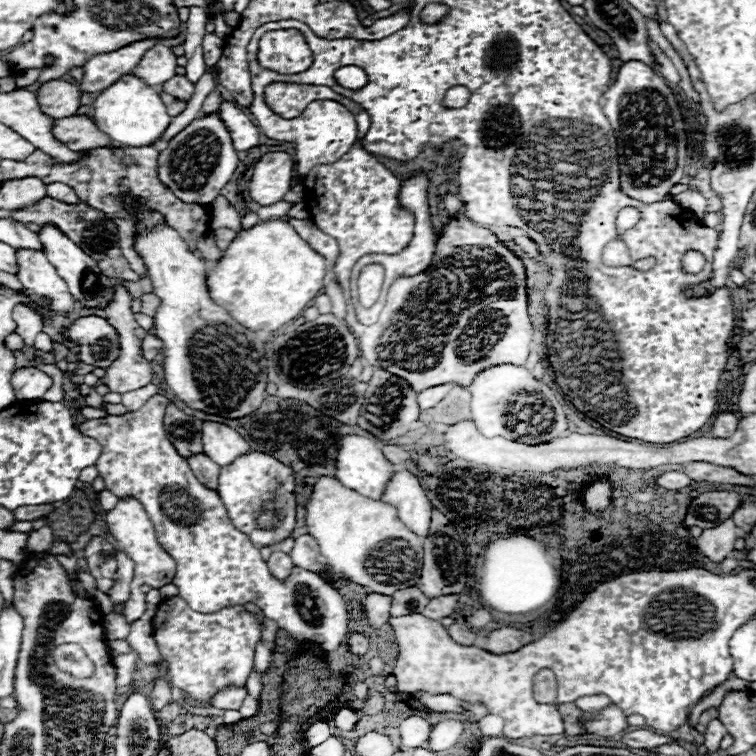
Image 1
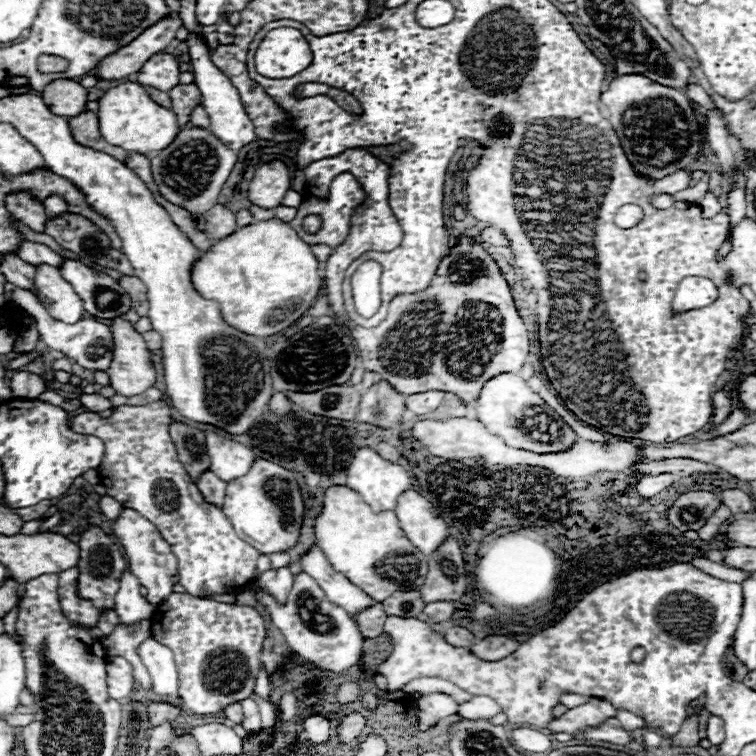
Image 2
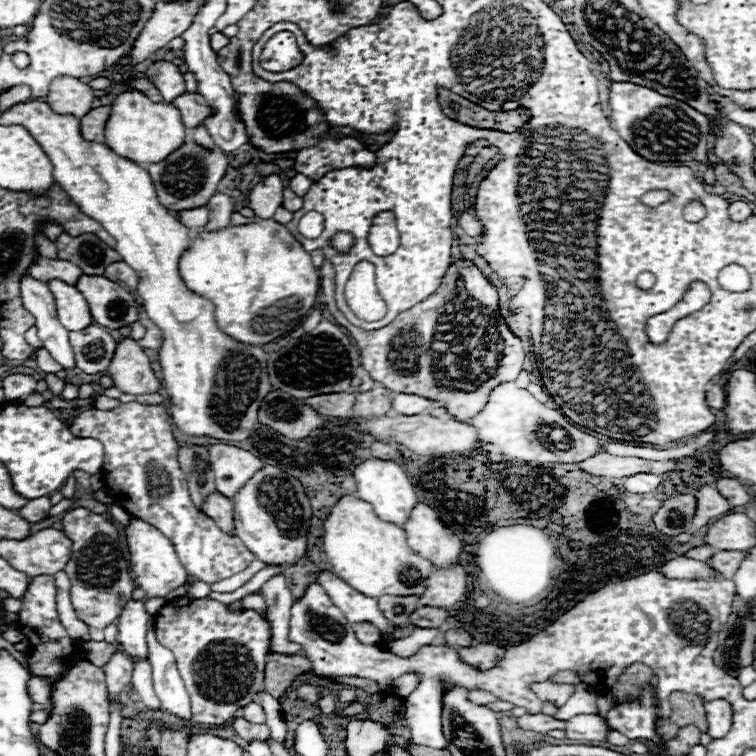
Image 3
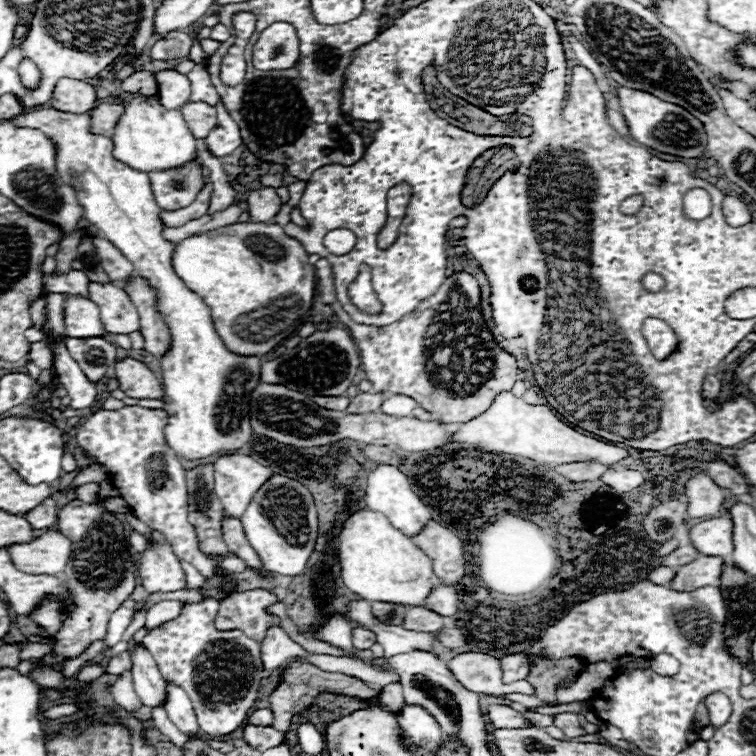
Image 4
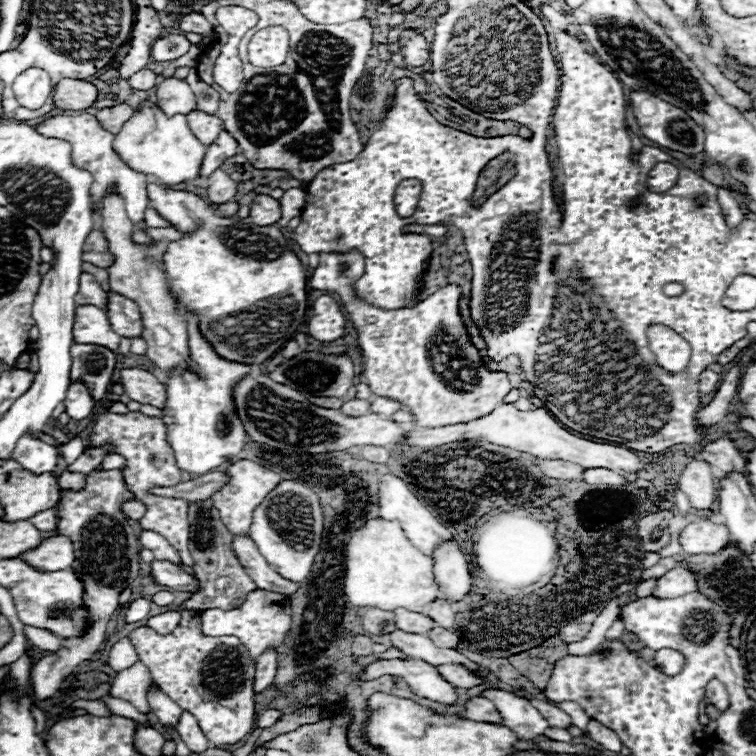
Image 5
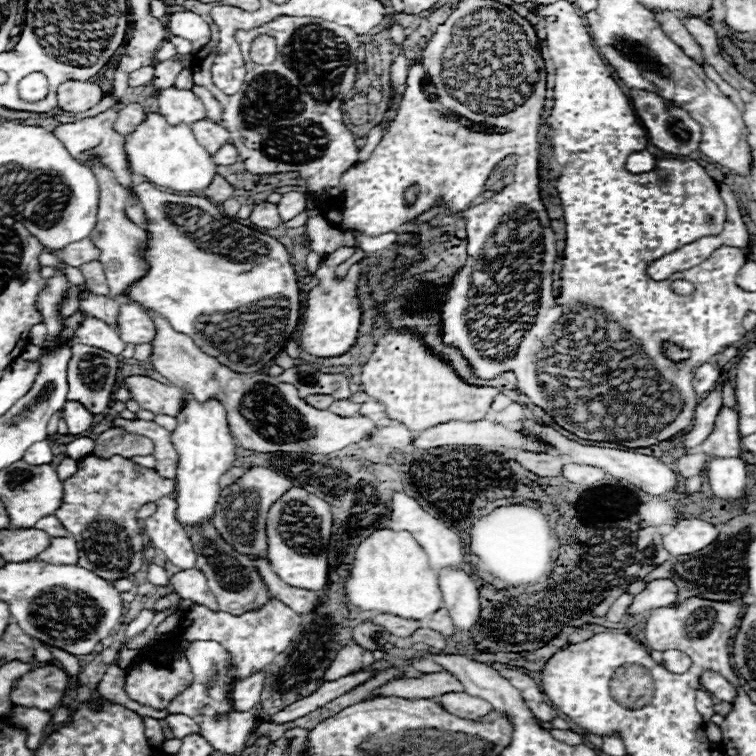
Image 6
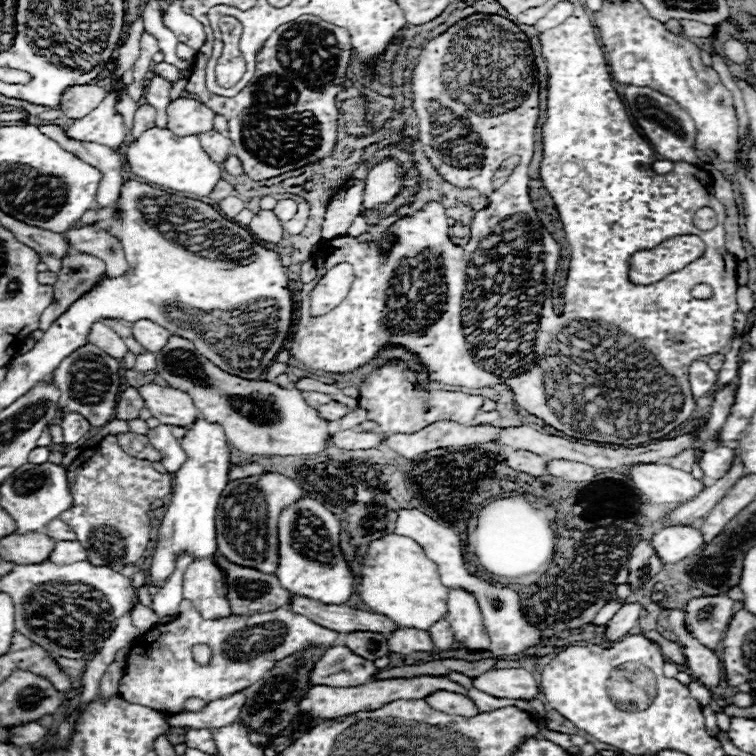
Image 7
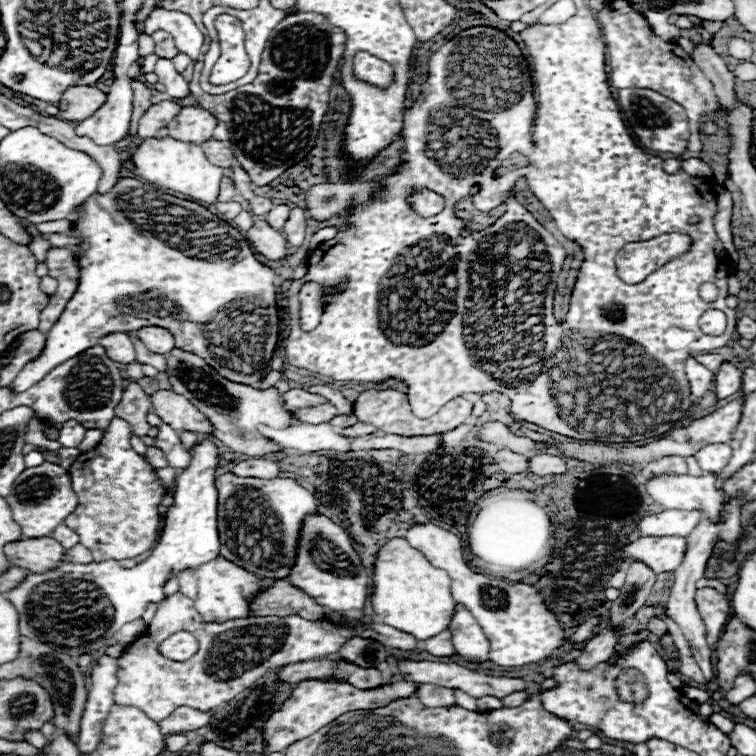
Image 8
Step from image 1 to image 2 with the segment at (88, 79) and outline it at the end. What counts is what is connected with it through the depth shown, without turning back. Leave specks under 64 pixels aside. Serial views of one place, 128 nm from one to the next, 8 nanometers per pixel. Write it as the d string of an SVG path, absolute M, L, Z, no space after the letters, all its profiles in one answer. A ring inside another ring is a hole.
M178 16L166 18L150 26L134 42L120 48L116 54L110 54L108 58L100 60L96 66L96 76L100 80L114 82L114 80L126 78L128 74L138 72L144 66L144 62L152 58L152 54L162 52L174 40L174 34L180 26L182 26L182 20Z

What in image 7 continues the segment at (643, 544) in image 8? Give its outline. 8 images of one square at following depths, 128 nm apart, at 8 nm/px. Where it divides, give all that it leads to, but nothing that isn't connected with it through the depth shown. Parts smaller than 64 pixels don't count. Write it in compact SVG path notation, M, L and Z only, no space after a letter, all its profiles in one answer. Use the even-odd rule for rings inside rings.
M668 526L662 528L656 536L652 536L652 544L658 556L666 564L672 564L702 548L704 536L700 534L698 528L692 526Z

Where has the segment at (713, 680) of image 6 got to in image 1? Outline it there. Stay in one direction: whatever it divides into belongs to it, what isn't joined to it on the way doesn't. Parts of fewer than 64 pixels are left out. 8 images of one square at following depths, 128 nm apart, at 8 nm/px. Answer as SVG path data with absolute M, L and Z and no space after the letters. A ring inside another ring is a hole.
M712 720L712 722L708 724L708 728L706 728L706 732L704 732L704 738L706 738L704 746L706 746L708 754L712 754L712 752L716 752L716 750L720 748L720 740L722 740L726 734L728 734L728 732L726 732L726 728L724 728L724 724L722 724L720 720Z

